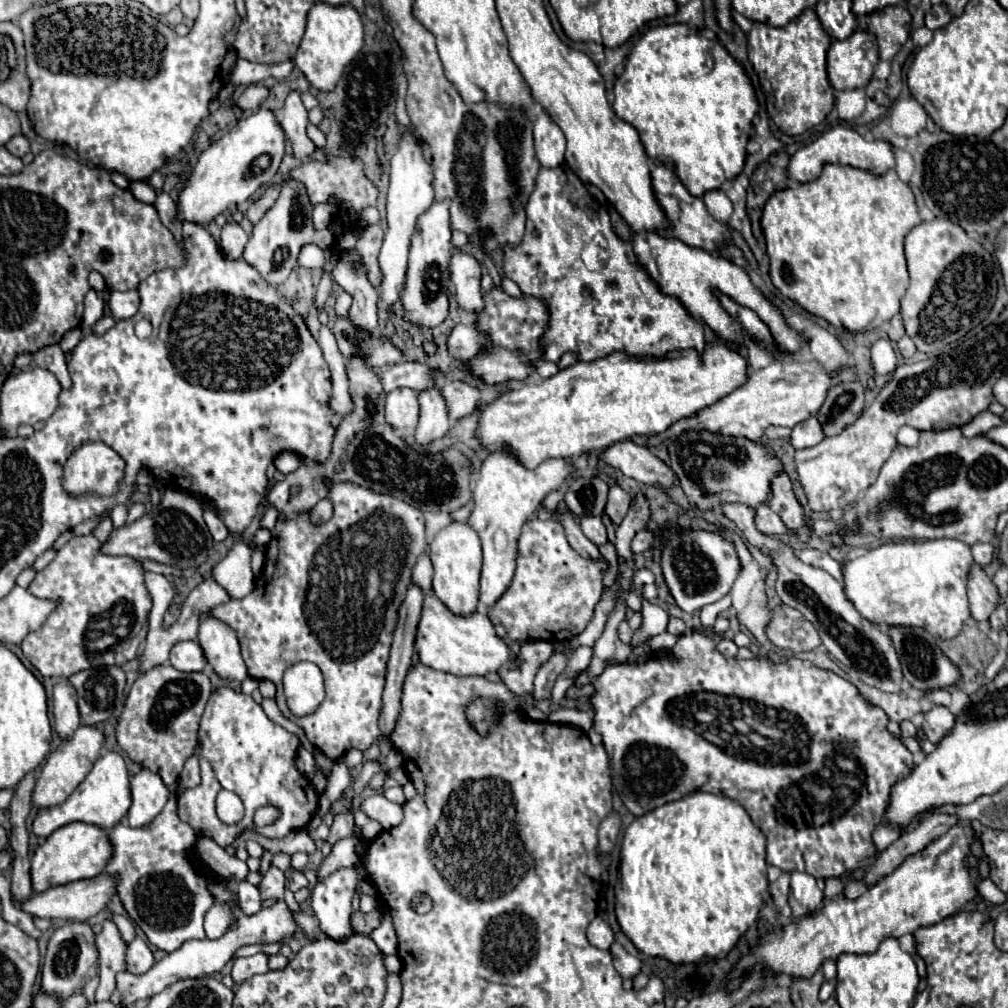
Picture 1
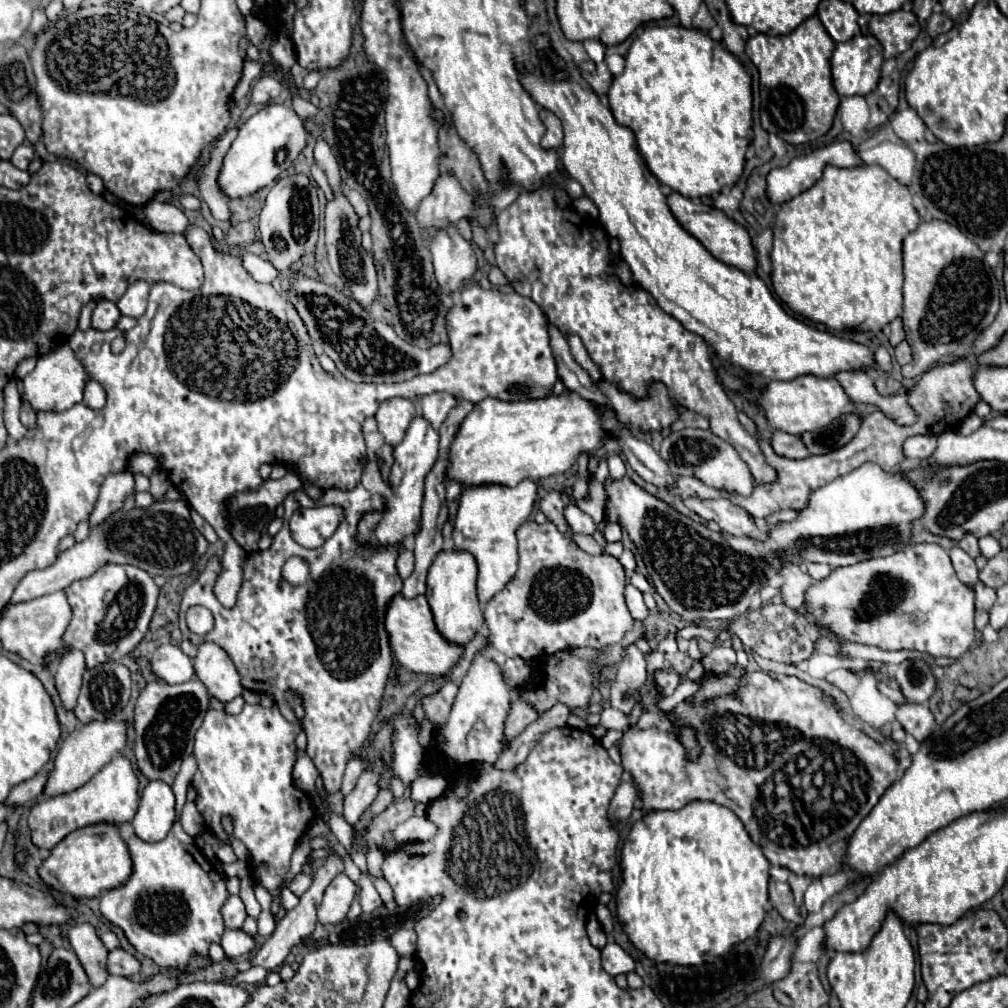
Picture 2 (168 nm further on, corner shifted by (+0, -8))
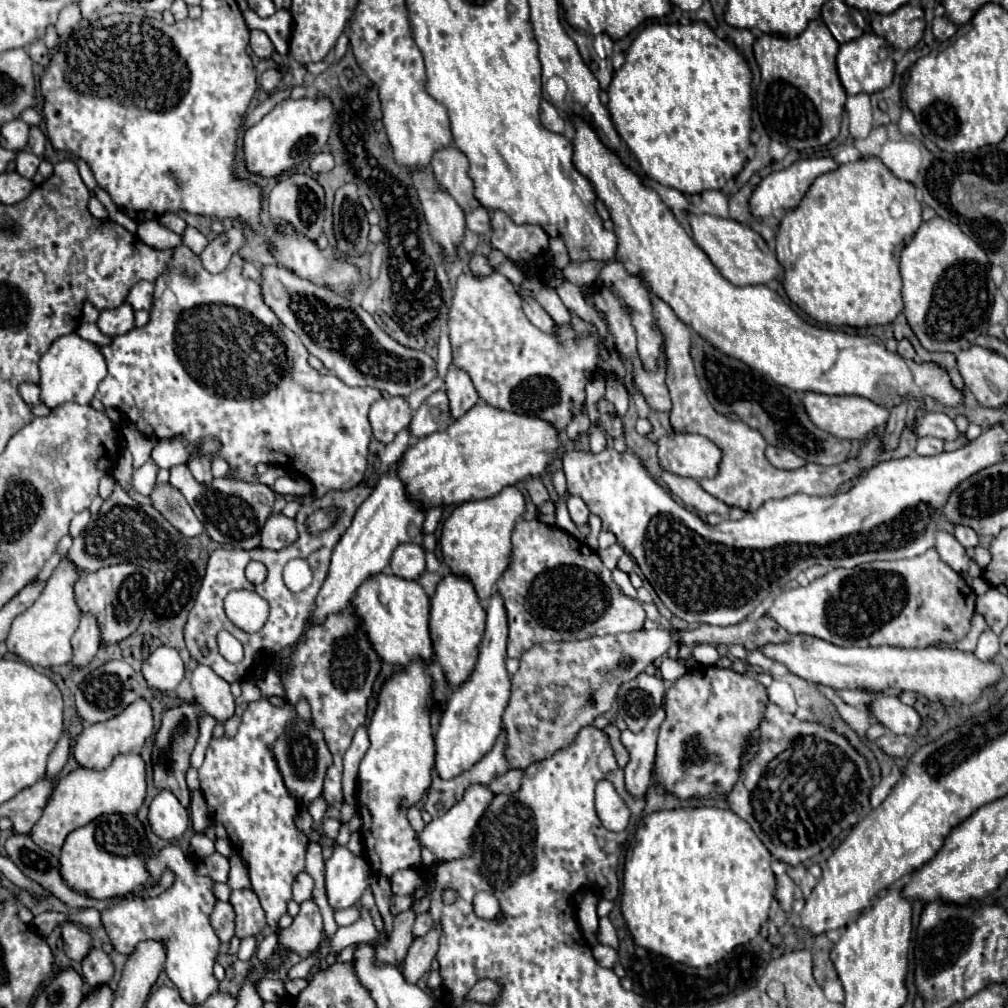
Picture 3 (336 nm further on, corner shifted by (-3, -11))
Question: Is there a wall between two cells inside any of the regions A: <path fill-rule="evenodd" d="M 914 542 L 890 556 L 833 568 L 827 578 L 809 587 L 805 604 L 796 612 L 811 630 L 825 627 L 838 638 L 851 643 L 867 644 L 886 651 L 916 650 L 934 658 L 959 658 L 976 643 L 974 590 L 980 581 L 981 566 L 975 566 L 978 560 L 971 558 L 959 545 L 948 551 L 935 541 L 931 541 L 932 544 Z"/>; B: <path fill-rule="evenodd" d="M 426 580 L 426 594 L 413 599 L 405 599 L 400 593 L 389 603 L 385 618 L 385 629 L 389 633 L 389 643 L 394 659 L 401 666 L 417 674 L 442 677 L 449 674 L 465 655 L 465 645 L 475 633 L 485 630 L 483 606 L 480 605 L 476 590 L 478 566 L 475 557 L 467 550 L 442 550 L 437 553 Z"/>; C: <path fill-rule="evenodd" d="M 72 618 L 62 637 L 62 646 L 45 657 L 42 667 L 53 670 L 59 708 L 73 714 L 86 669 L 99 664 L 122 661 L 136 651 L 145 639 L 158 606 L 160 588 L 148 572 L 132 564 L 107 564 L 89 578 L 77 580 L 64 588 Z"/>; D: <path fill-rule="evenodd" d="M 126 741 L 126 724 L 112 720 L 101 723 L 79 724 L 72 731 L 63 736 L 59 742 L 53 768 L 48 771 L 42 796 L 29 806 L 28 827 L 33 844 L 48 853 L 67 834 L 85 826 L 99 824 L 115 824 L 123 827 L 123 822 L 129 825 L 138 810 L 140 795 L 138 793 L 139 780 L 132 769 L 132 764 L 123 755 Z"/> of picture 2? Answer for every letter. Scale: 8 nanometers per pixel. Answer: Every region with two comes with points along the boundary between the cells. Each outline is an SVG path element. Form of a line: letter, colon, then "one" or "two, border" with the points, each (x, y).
A: two, border (949, 551), (949, 558), (956, 577), (973, 591)
B: two, border (424, 595), (432, 611), (436, 628), (450, 641), (464, 645)
C: two, border (86, 668), (81, 653), (78, 650), (69, 650), (58, 660), (53, 669)
D: two, border (121, 755), (116, 754), (112, 757), (79, 787), (67, 793), (43, 797)

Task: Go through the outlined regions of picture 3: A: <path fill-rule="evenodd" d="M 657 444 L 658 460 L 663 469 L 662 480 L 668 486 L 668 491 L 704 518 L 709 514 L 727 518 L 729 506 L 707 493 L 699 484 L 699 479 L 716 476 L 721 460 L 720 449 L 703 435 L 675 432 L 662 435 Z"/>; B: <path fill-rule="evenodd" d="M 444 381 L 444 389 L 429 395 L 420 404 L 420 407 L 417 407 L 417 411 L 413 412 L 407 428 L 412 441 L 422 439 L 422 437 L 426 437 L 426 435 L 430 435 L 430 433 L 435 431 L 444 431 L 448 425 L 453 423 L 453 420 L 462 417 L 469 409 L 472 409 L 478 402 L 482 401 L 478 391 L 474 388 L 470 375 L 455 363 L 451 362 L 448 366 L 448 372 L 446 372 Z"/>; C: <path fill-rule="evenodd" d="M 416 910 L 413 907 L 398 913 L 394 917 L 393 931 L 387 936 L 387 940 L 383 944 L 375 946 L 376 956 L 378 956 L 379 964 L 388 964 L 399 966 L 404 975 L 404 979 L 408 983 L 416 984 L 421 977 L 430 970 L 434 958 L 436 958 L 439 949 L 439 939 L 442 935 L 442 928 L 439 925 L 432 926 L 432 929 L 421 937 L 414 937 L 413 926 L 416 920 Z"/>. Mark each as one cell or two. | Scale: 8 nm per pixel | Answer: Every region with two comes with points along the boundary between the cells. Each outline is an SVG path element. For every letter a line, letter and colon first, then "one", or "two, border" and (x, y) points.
A: two, border (663, 470), (665, 469), (680, 476), (698, 480)
B: two, border (444, 389), (450, 415), (453, 419)
C: two, border (415, 937), (407, 948), (401, 966)

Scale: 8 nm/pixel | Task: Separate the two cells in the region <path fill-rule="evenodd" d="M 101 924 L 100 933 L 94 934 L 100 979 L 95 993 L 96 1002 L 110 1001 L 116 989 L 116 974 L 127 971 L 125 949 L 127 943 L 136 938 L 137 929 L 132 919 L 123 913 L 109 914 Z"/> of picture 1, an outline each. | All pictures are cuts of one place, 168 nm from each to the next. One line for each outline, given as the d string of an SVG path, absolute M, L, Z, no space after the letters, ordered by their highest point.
M117 913L109 914L108 918L115 923L115 926L117 926L117 930L119 930L119 934L125 943L130 943L136 938L135 931L137 927L132 923L130 917L125 916L123 913Z
M110 918L101 920L102 929L95 935L95 946L98 953L99 984L95 993L96 1002L110 1001L116 989L116 974L127 971L125 949L127 943L123 941L117 926Z

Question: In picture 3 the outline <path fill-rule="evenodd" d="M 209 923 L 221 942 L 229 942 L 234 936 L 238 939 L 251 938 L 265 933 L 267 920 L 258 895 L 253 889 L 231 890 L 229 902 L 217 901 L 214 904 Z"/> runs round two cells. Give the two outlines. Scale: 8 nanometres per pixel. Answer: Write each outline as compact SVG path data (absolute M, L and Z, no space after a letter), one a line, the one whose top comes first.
M253 889L231 890L229 903L233 908L233 926L235 926L235 936L238 939L265 933L266 915Z
M215 902L209 923L221 942L229 942L235 936L233 918L233 908L229 902Z

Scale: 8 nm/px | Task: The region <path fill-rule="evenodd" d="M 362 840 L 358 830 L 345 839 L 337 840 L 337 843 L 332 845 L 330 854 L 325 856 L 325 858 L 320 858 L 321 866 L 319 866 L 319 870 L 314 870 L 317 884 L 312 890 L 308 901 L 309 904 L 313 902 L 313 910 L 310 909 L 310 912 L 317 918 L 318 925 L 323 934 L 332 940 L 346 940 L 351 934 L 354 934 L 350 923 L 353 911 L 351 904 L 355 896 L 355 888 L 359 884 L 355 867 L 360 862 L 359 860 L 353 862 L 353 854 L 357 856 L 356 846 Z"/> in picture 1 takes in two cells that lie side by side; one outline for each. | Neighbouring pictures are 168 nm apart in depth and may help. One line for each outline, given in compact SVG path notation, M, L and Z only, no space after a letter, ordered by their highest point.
M358 830L345 839L337 840L337 843L332 845L330 854L325 856L325 858L320 858L319 862L321 866L319 866L319 870L314 870L317 883L340 868L357 867L360 862L359 860L353 862L353 854L357 856L356 846L362 840L362 836Z
M355 867L340 868L315 885L309 898L320 930L332 940L346 940L354 934L350 917L359 878Z

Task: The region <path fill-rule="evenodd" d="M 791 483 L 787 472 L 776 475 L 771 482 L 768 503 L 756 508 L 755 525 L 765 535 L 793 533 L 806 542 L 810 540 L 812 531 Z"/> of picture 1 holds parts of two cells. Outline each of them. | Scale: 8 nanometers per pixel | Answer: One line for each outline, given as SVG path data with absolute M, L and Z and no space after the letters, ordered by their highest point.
M787 472L778 474L771 482L769 490L768 505L771 510L780 516L785 525L801 541L809 541L812 536L810 525L806 520L804 507L801 506L797 498L791 478Z
M768 503L760 504L760 507L756 508L755 525L765 535L783 536L792 533L780 516L769 508Z

